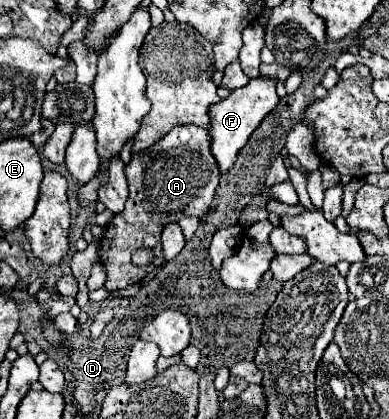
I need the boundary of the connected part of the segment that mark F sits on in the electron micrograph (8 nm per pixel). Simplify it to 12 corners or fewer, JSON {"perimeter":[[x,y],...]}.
{"perimeter":[[261,75],[209,111],[221,173],[275,109],[275,79]]}

